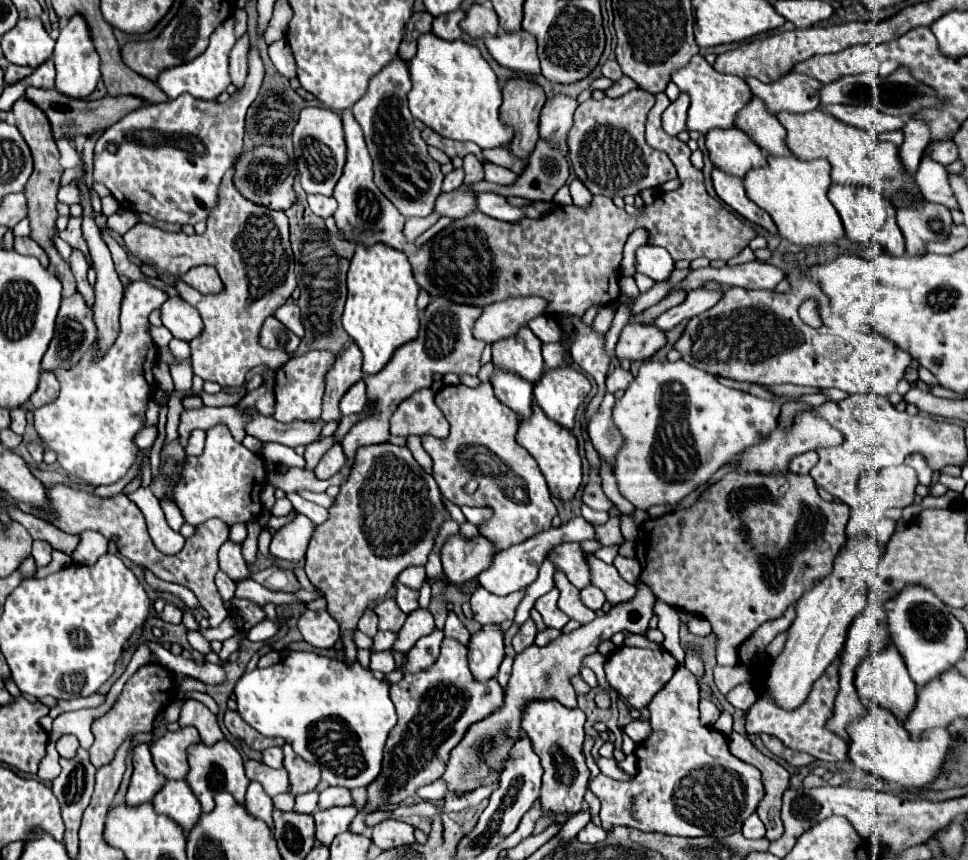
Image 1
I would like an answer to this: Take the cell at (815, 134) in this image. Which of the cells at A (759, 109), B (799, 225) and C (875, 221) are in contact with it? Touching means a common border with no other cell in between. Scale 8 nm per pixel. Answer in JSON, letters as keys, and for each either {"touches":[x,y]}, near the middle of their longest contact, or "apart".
{"A":{"touches":[786,134]},"B":{"touches":[817,159]},"C":{"touches":[851,185]}}

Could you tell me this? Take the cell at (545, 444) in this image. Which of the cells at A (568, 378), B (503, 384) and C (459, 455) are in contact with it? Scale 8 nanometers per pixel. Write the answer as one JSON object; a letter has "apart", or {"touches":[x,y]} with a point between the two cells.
{"A":{"touches":[552,419]},"B":{"touches":[530,414]},"C":{"touches":[533,458]}}

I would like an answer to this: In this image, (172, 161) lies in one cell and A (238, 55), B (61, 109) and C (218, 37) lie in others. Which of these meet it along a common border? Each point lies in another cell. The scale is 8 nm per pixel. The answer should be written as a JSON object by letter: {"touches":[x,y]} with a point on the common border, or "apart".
{"A":{"touches":[247,69]},"B":{"touches":[124,116]},"C":{"touches":[191,95]}}

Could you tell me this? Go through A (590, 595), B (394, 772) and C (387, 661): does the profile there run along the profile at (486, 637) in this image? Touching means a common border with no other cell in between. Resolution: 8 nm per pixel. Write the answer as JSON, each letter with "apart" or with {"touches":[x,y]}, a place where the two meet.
{"A":"apart","B":{"touches":[470,670]},"C":"apart"}

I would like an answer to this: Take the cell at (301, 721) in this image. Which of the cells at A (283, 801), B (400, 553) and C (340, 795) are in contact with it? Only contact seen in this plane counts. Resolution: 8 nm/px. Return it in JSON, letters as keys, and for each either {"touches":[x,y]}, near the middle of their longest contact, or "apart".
{"A":"apart","B":{"touches":[348,660]},"C":{"touches":[337,785]}}

